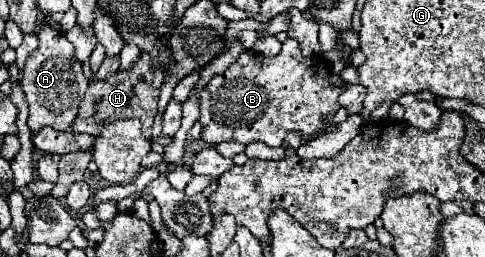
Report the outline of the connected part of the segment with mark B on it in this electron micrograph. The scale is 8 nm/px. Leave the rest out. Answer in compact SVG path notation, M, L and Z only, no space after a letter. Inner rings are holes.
M288 39L276 57L264 57L246 49L220 75L214 75L200 93L200 123L202 141L218 145L222 141L238 141L248 145L262 141L270 147L280 147L286 135L296 131L300 135L314 135L324 121L338 109L338 95L346 83L334 85L332 71L316 57L304 57L298 41Z

